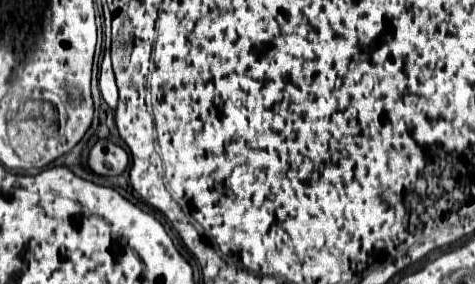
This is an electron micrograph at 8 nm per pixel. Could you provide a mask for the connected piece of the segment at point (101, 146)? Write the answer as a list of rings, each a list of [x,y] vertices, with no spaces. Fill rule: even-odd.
[[[98,140],[88,154],[88,168],[100,176],[118,176],[128,166],[124,148],[110,140]]]

